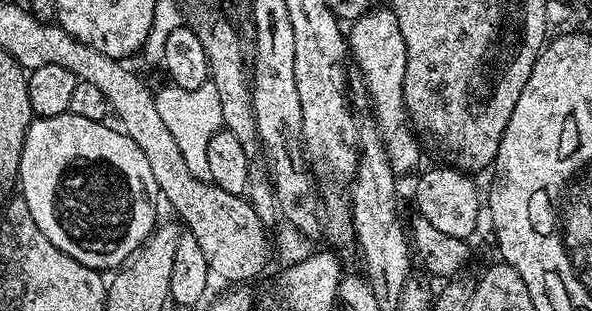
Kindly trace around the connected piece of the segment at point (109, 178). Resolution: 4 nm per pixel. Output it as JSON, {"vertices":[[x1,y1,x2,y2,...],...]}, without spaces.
{"vertices":[[71,112,55,117,34,117,26,132,18,168,20,195,28,203,36,227,40,227,64,255,72,255,76,263,99,271,117,270,141,249,156,228,154,197,159,196,158,184,148,159,144,159,144,151,140,151,121,128,111,125]]}

